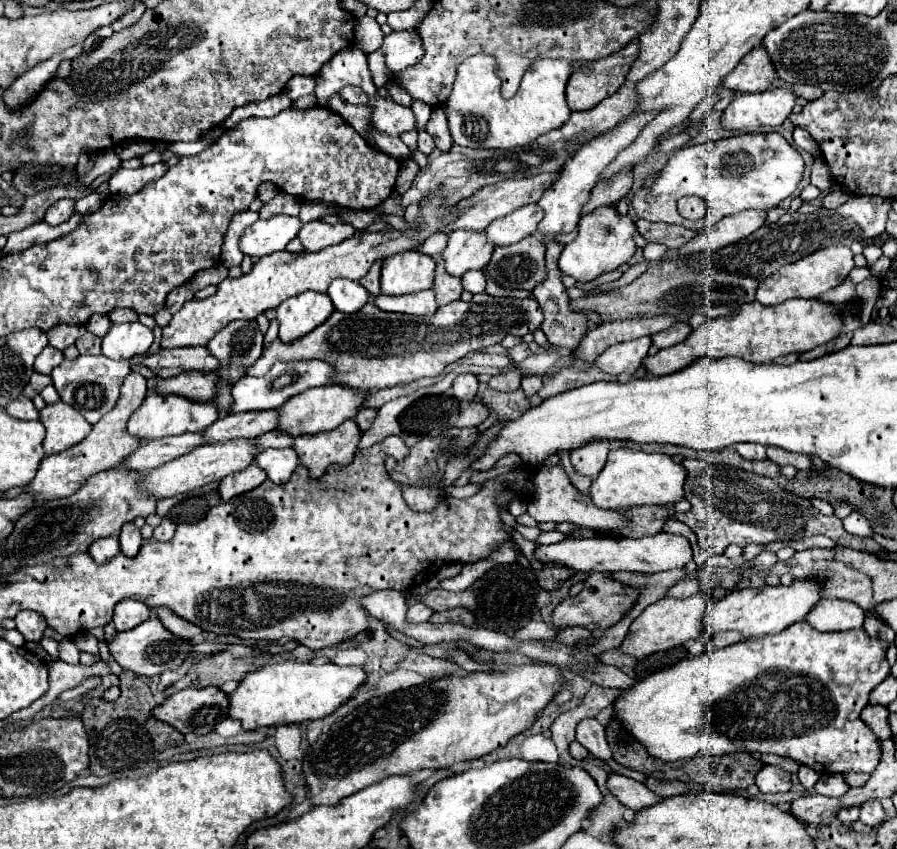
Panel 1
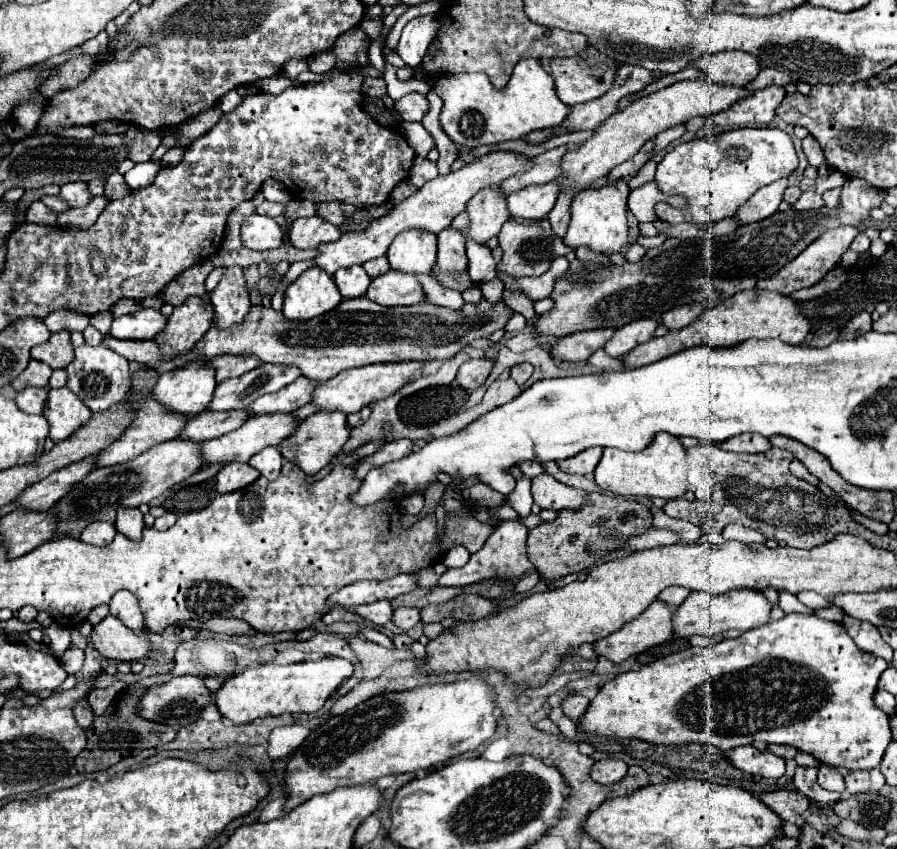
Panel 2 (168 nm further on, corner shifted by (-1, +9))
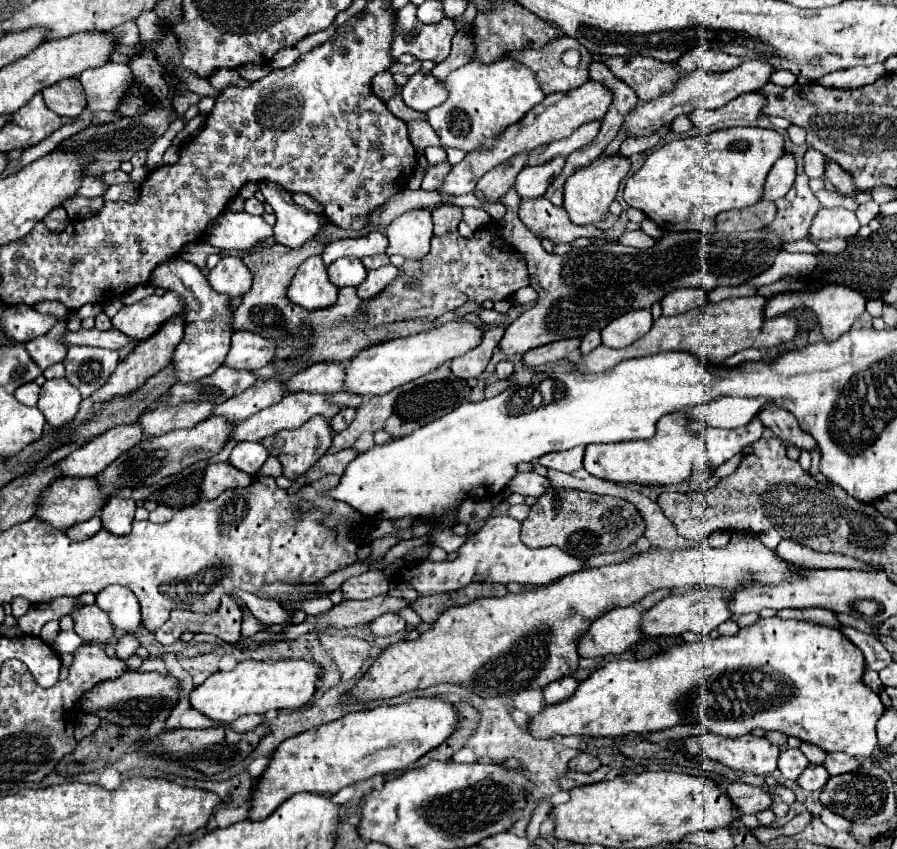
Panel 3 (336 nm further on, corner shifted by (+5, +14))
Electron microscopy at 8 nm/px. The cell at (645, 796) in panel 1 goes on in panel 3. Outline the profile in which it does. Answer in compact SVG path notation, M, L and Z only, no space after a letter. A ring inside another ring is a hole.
M582 752L582 754L578 754L576 758L572 758L568 766L570 766L570 770L574 770L574 772L594 772L594 770L598 770L598 768L602 766L602 762L600 762L598 756L588 754L588 752Z

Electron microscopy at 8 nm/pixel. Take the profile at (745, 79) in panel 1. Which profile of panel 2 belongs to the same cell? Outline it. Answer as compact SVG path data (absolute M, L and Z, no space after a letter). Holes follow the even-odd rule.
M724 51L706 55L700 59L698 67L710 81L730 85L746 85L760 71L760 63L754 59L754 55L746 55L744 51Z

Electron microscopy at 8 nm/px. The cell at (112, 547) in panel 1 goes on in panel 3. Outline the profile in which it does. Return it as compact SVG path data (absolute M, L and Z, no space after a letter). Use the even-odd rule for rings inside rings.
M92 516L88 522L82 522L78 526L72 526L66 530L66 536L70 540L88 540L92 538L98 530L102 530L102 520L100 516Z

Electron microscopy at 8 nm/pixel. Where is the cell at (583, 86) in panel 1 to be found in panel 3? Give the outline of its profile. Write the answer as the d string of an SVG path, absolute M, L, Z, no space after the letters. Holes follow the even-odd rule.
M562 36L540 50L522 50L522 52L512 52L508 56L532 68L532 72L536 72L538 82L546 94L568 92L568 90L580 88L584 82L590 80L588 66L592 64L592 54L580 42L568 36ZM566 50L578 50L582 54L582 60L576 68L568 68L562 62L562 54Z

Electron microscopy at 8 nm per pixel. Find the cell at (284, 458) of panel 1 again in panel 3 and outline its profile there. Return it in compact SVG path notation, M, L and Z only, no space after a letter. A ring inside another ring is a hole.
M238 442L230 454L230 464L254 476L266 462L268 450L260 442Z

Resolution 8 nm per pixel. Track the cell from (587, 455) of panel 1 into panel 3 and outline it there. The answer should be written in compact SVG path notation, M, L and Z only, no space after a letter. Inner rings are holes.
M576 446L568 452L544 454L538 458L538 462L546 468L554 468L554 470L562 470L562 472L576 472L582 468L582 458L584 458L584 446Z

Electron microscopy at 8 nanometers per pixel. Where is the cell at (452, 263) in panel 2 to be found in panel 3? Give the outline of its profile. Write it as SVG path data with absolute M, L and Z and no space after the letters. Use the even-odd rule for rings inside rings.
M454 204L438 206L438 208L432 212L434 234L448 234L448 232L452 232L452 230L458 230L460 216L462 216L462 208L460 208L460 206L454 206Z

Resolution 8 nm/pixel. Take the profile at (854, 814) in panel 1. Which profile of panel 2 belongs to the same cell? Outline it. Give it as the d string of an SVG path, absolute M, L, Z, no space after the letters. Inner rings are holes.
M798 767L794 777L792 777L792 783L794 787L806 795L808 799L812 801L818 801L818 803L826 803L826 805L832 805L834 801L840 799L840 795L834 795L822 787L818 787L816 783L816 773L818 773L818 767Z

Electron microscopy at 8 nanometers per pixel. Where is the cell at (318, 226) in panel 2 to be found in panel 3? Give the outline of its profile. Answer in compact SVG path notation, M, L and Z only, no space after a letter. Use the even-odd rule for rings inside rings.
M260 182L260 192L264 194L266 202L274 208L274 238L278 244L284 244L288 248L300 248L306 240L314 238L316 232L324 226L322 216L312 214L294 204L290 192L282 190L278 184Z

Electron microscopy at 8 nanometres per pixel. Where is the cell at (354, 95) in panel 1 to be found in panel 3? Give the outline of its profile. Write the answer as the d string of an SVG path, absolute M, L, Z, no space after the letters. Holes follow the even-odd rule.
M380 72L372 78L372 92L380 98L380 100L390 100L394 94L394 80L390 72Z

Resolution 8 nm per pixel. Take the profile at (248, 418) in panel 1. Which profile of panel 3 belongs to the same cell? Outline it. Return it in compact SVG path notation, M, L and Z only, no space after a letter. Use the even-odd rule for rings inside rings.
M316 364L308 370L292 374L282 382L286 394L308 392L308 394L330 394L340 392L344 382L344 364Z

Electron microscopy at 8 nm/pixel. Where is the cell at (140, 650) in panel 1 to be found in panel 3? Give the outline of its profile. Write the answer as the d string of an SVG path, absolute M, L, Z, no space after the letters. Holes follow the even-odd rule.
M96 604L76 608L72 612L72 618L76 622L74 630L84 642L106 646L118 640L108 614L104 614L104 610L100 610Z

